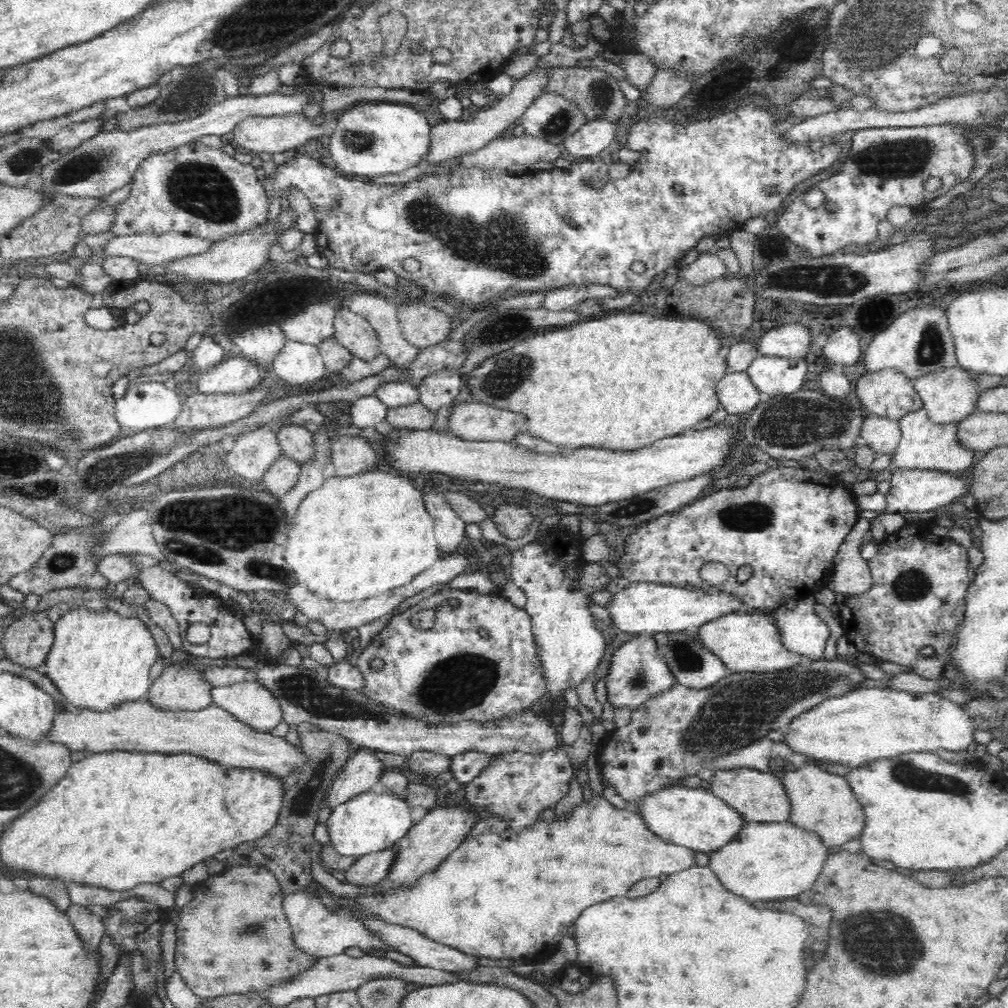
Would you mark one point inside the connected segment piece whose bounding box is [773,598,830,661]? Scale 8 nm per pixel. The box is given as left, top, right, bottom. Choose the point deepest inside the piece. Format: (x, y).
(801, 630)

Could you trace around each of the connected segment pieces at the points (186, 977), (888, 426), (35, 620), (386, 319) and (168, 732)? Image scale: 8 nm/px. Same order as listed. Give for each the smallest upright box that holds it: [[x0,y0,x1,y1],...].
[[175,866,326,999],[860,414,904,455],[2,609,55,668],[339,292,420,366],[42,698,304,776]]

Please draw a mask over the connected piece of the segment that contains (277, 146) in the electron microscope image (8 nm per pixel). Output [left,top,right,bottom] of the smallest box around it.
[231,114,324,156]

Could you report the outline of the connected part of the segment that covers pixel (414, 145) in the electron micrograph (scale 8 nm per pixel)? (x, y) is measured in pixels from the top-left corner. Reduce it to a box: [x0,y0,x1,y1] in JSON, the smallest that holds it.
[328,101,430,177]

